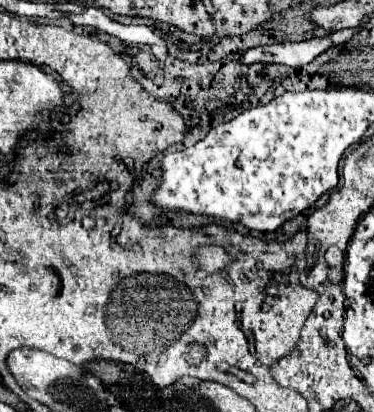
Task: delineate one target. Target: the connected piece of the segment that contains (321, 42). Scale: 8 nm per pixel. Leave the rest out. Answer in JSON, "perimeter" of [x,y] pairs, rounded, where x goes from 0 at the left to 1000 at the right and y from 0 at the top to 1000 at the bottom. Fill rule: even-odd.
{"perimeter":[[[917,70],[880,80],[869,90],[842,90],[826,100],[789,100],[789,104],[730,104],[730,109],[698,109],[650,124],[644,148],[655,158],[676,153],[757,153],[767,163],[810,163],[832,153],[853,129],[880,119],[885,109],[906,109],[933,100],[955,75],[949,70]]]}

